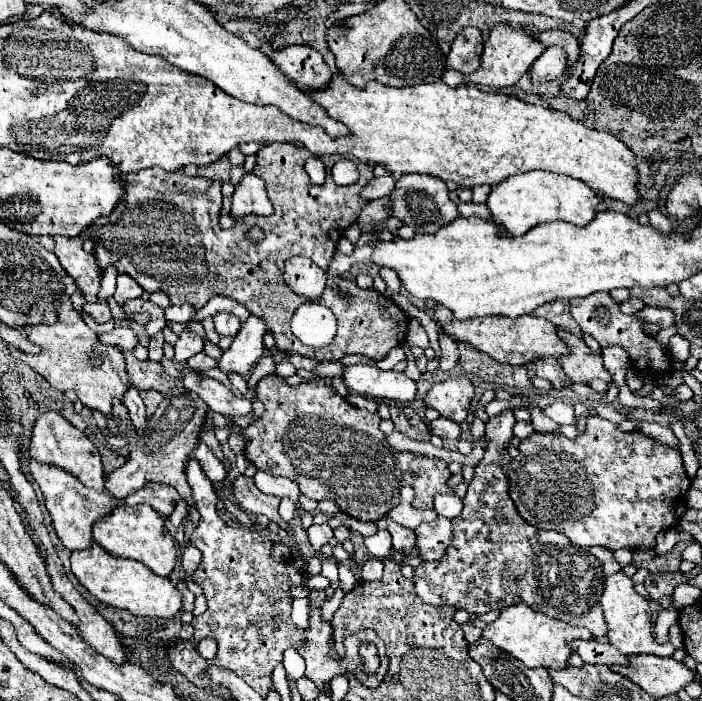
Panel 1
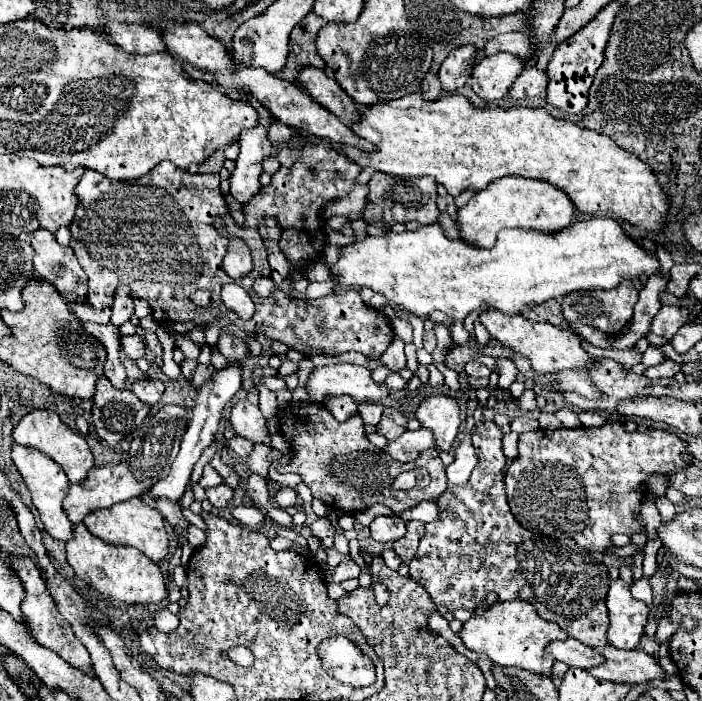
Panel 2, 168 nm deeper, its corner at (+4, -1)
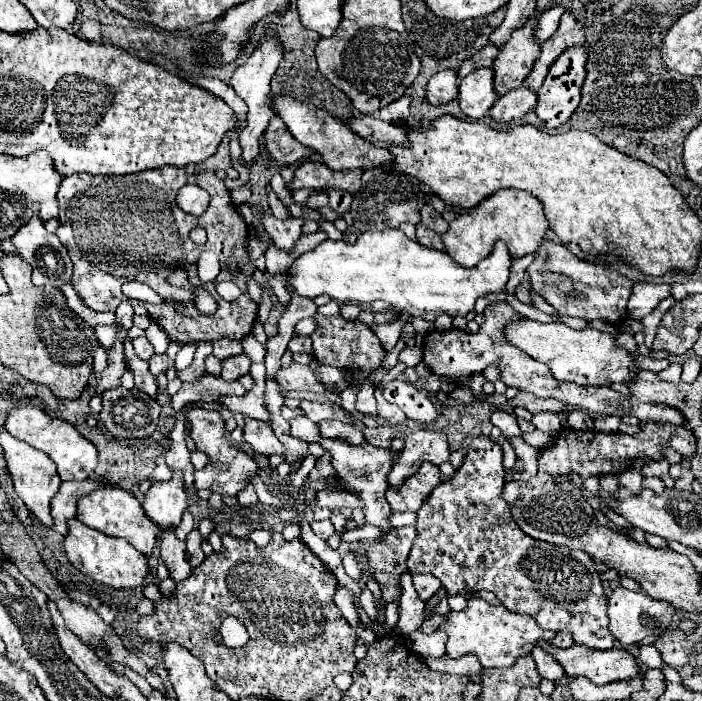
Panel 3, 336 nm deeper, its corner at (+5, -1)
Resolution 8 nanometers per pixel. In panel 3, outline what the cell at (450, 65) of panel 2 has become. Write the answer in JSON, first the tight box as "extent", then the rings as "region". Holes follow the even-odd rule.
{"extent":[425,70,457,106],"region":[[[455,70],[437,72],[425,86],[425,100],[433,106],[447,104],[457,98],[457,76]]]}

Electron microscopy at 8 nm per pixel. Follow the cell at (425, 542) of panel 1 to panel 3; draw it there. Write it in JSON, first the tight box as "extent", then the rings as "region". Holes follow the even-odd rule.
{"extent":[367,528,415,604],"region":[[[393,528],[379,542],[367,548],[367,572],[383,590],[385,604],[399,602],[401,576],[407,572],[405,560],[415,540],[415,528]]]}

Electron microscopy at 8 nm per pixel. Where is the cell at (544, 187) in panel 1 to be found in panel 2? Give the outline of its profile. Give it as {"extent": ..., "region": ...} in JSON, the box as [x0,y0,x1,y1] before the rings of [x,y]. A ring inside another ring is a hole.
{"extent":[458,176,576,248],"region":[[[504,176],[494,180],[492,184],[486,186],[486,190],[476,192],[476,196],[458,210],[458,224],[462,224],[462,238],[470,240],[470,244],[480,246],[480,248],[492,248],[496,242],[496,236],[500,230],[504,228],[532,228],[532,230],[540,230],[540,232],[556,232],[562,230],[564,226],[570,226],[574,222],[576,216],[576,208],[570,200],[570,196],[556,188],[554,184],[540,180],[540,178],[524,178],[524,176]]]}

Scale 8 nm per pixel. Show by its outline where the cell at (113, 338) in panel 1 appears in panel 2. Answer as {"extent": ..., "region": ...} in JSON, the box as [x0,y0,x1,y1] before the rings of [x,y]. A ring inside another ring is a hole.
{"extent":[122,334,144,360],"region":[[[134,334],[134,336],[122,336],[122,348],[124,352],[132,358],[132,360],[138,360],[144,356],[144,340],[140,334]]]}

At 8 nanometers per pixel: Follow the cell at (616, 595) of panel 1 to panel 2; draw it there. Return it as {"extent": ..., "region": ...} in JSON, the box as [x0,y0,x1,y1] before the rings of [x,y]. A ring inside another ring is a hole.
{"extent":[606,578,648,650],"region":[[[618,578],[608,590],[606,606],[610,614],[608,642],[614,648],[636,650],[648,618],[646,604],[634,600],[630,594],[630,586],[622,578]]]}

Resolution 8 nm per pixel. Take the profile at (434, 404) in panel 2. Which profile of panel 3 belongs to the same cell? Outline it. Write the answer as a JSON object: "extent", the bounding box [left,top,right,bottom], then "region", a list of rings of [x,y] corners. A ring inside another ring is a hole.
{"extent":[387,430,449,488],"region":[[[421,430],[415,436],[405,440],[405,446],[399,454],[399,458],[393,462],[387,482],[389,488],[399,488],[407,478],[415,476],[423,462],[431,462],[435,466],[449,460],[449,446],[443,432],[431,432]]]}

